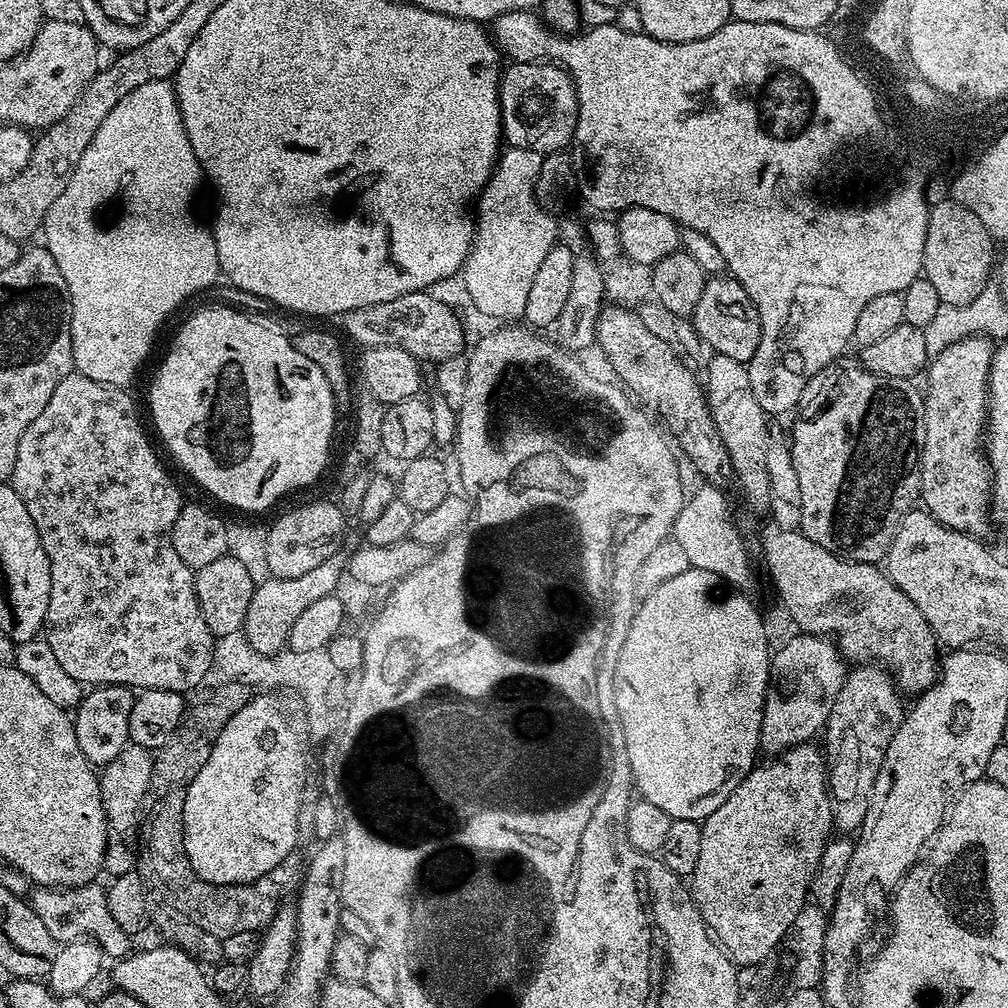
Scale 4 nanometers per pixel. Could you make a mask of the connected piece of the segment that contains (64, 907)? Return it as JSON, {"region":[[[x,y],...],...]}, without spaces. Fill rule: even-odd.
{"region":[[[93,882],[83,884],[81,888],[67,890],[36,886],[31,889],[30,903],[34,914],[42,918],[46,930],[50,930],[50,934],[58,942],[87,938],[95,940],[104,949],[105,957],[123,958],[129,955],[130,937],[122,930],[122,926],[118,926],[118,922],[114,922],[114,914],[110,914],[108,894],[103,883],[100,885],[100,882]]]}

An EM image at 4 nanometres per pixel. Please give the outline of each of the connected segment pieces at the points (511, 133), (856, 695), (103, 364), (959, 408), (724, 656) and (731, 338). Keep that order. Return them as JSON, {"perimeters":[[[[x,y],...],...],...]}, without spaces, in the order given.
{"perimeters":[[[[512,62],[501,71],[500,127],[507,143],[524,152],[563,152],[573,143],[577,122],[576,82],[567,68],[551,62]]],[[[876,664],[853,667],[845,675],[838,698],[834,698],[830,718],[824,724],[822,751],[826,757],[828,795],[832,797],[832,823],[837,833],[859,833],[874,790],[874,778],[882,770],[888,740],[894,738],[904,720],[906,704],[900,699],[895,680]]],[[[155,80],[154,82],[146,82],[146,86],[138,86],[138,90],[130,90],[130,94],[126,94],[126,98],[122,98],[118,102],[118,106],[114,106],[114,110],[110,110],[110,114],[106,114],[106,118],[102,118],[102,126],[98,126],[94,138],[90,138],[90,146],[86,146],[86,150],[82,154],[78,166],[74,166],[74,174],[70,174],[70,186],[66,186],[66,190],[62,190],[62,194],[58,194],[54,206],[50,206],[50,210],[44,219],[44,227],[42,229],[42,237],[44,236],[44,240],[42,240],[42,244],[43,247],[48,249],[50,254],[54,254],[54,262],[58,262],[58,270],[62,270],[62,278],[66,278],[66,282],[68,283],[68,302],[70,305],[70,315],[72,317],[72,321],[70,322],[70,334],[72,335],[72,366],[75,371],[80,372],[86,378],[94,378],[94,382],[109,384],[115,388],[128,386],[128,383],[135,378],[136,371],[140,368],[140,363],[147,358],[148,351],[151,350],[152,343],[156,340],[156,331],[159,330],[160,323],[162,323],[187,296],[192,296],[195,292],[200,292],[203,288],[210,287],[215,280],[218,280],[220,276],[220,263],[218,262],[218,250],[214,246],[212,233],[205,225],[203,228],[203,226],[192,217],[192,199],[196,196],[196,187],[199,186],[200,180],[202,184],[200,163],[194,154],[194,150],[190,146],[190,138],[186,138],[186,130],[182,126],[182,114],[180,113],[180,107],[176,101],[176,89],[168,80]]],[[[986,336],[962,338],[954,342],[954,346],[946,346],[946,350],[929,359],[926,365],[928,385],[922,388],[924,443],[920,445],[918,465],[919,503],[945,528],[967,532],[977,538],[983,537],[988,524],[990,528],[992,474],[982,451],[982,437],[988,419],[988,371],[992,365],[993,351],[993,341]]],[[[689,566],[685,572],[678,574],[678,578],[670,578],[666,582],[662,582],[662,586],[658,586],[653,592],[647,593],[639,601],[634,618],[630,622],[630,630],[626,634],[626,642],[622,642],[622,650],[618,654],[618,662],[614,670],[614,678],[611,683],[616,687],[612,692],[612,704],[616,707],[616,716],[620,719],[620,732],[624,735],[624,752],[626,755],[626,763],[633,770],[633,783],[635,791],[641,797],[650,802],[654,802],[654,806],[658,806],[658,810],[666,810],[666,814],[674,820],[699,820],[703,822],[710,814],[714,814],[714,810],[718,810],[718,806],[722,806],[722,802],[726,802],[726,798],[730,798],[730,794],[734,794],[734,790],[738,785],[748,777],[748,773],[756,767],[758,763],[758,753],[760,752],[760,731],[762,730],[762,710],[764,709],[764,699],[768,693],[768,665],[770,663],[770,647],[768,648],[768,632],[764,629],[764,620],[760,617],[760,612],[743,596],[743,591],[737,590],[735,587],[729,586],[724,579],[718,574],[714,574],[710,570],[698,570]]],[[[712,274],[705,279],[702,298],[690,317],[692,328],[712,347],[717,356],[734,358],[739,364],[747,365],[754,358],[760,341],[760,319],[758,310],[737,280],[728,274]]]]}

